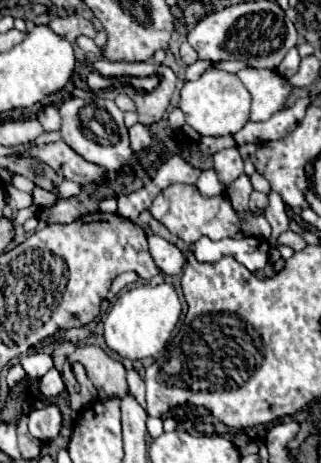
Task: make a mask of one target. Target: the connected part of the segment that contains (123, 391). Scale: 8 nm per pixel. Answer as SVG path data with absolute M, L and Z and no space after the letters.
M82 345L72 355L68 355L61 372L64 383L78 383L71 369L72 361L80 361L86 367L88 379L96 387L100 399L122 399L124 395L128 395L124 365L110 359L100 347Z

